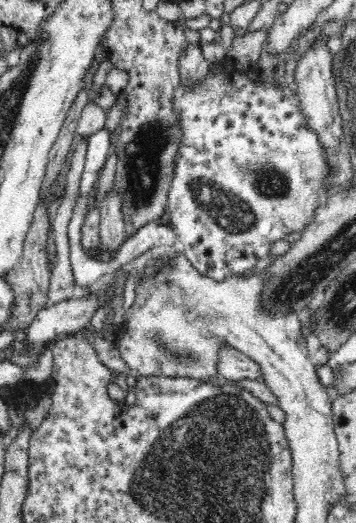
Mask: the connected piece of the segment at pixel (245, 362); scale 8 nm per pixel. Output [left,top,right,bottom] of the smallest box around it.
[216,345,264,380]

